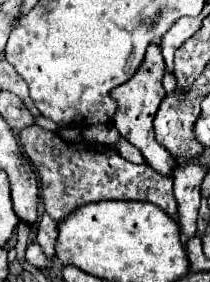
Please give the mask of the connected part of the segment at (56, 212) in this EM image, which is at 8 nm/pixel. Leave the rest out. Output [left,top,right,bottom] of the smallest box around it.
[20,124,176,222]

